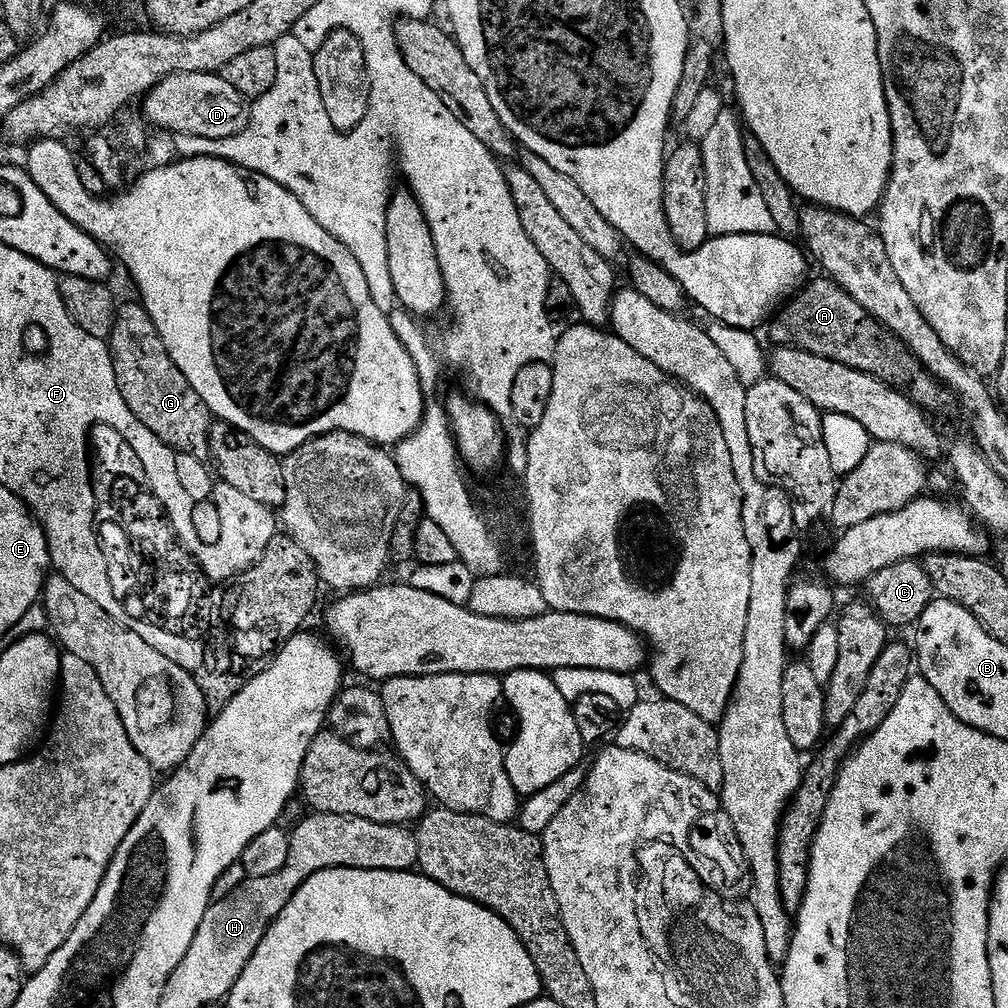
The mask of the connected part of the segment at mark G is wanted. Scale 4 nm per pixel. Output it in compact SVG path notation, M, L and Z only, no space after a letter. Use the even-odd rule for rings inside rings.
M139 302L133 304L121 303L116 309L116 321L110 337L112 361L114 362L114 374L118 378L118 390L122 390L122 398L126 398L126 406L134 410L138 418L140 428L154 430L166 446L170 446L177 454L190 454L194 458L207 461L210 453L210 430L214 423L211 410L202 402L198 390L186 382L186 374L178 370L174 358L170 358L170 350L166 350L166 342L162 342L162 334L158 334L158 326L154 326L154 318L145 310Z

